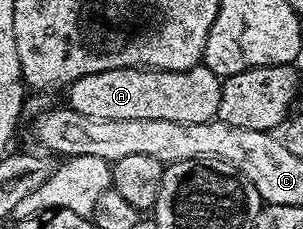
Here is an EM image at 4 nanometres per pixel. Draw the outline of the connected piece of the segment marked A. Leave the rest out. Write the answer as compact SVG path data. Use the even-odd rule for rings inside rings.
M205 64L187 70L152 70L144 66L133 66L80 76L68 87L68 105L84 116L97 116L100 120L180 120L184 124L200 124L217 119L221 91L222 84L218 75L213 74Z

